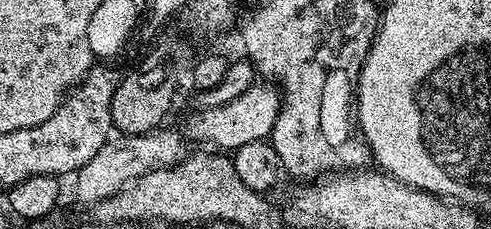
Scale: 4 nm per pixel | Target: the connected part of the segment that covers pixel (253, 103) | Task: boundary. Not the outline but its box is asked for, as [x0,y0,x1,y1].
[180,82,281,152]

